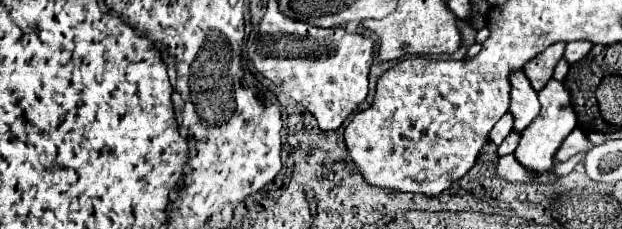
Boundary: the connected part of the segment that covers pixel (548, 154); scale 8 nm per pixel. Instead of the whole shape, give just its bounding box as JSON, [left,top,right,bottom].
[514,80,576,172]

